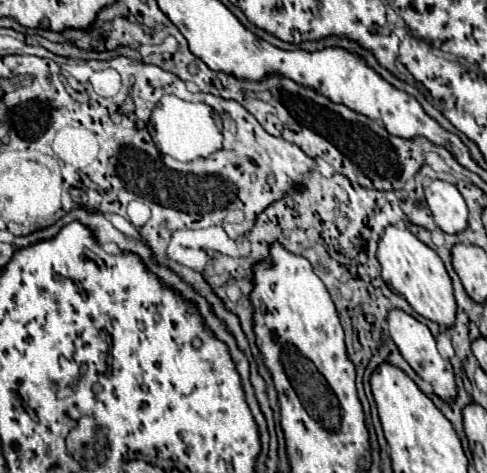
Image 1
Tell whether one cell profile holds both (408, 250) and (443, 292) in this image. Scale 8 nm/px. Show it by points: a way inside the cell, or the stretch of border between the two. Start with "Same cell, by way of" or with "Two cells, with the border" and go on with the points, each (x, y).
Same cell, by way of (422, 276)

